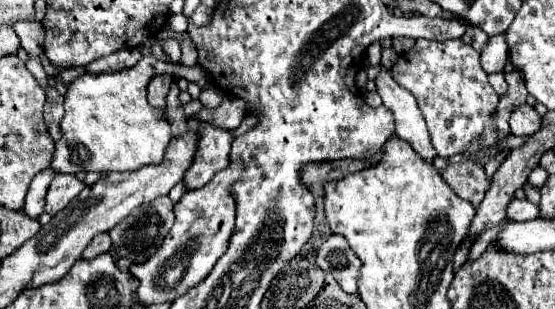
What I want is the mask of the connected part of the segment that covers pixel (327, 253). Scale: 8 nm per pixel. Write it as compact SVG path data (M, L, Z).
M331 235L319 247L315 261L323 271L329 271L345 291L357 293L357 277L359 277L361 261L353 255L353 251L349 249L343 237Z

